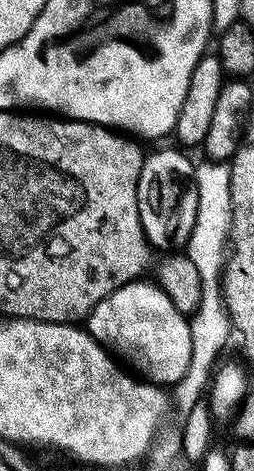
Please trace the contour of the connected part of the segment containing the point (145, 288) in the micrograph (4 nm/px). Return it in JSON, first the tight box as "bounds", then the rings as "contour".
{"bounds":[86,279,192,387],"contour":[[[137,279],[120,289],[115,289],[105,301],[98,303],[98,307],[88,314],[86,328],[95,341],[99,341],[101,345],[111,350],[121,362],[129,361],[124,363],[131,366],[141,378],[151,381],[153,385],[175,387],[190,367],[192,326],[189,318],[176,310],[174,303],[164,294],[159,284],[147,285],[144,279]]]}

